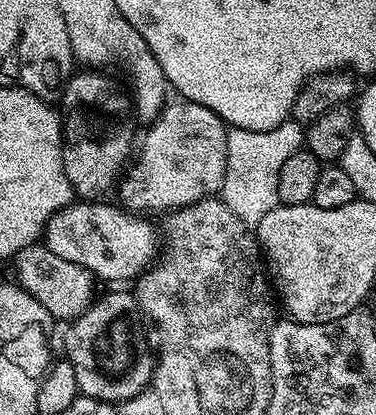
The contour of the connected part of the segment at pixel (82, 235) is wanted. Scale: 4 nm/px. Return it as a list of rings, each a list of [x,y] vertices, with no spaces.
[[[74,201],[68,203],[59,213],[55,213],[47,221],[43,236],[43,246],[51,249],[55,257],[63,257],[63,261],[71,261],[75,265],[83,265],[98,280],[106,279],[109,285],[121,285],[124,279],[136,280],[153,266],[159,255],[159,231],[148,223],[148,218],[138,217],[120,206],[105,203],[109,201]]]

